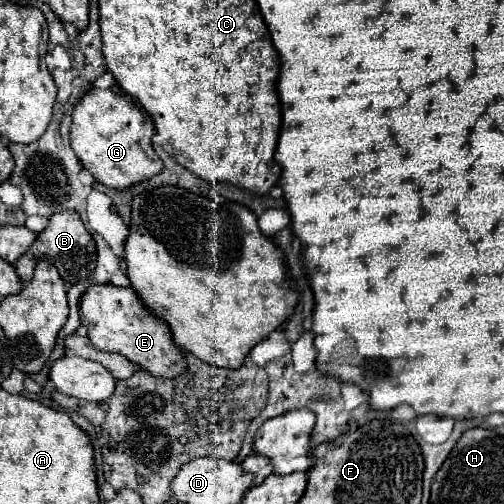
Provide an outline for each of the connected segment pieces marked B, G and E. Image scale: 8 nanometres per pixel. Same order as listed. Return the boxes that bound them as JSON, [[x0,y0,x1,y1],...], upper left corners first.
[[14,211,96,283],[70,85,164,189],[80,283,186,377]]

